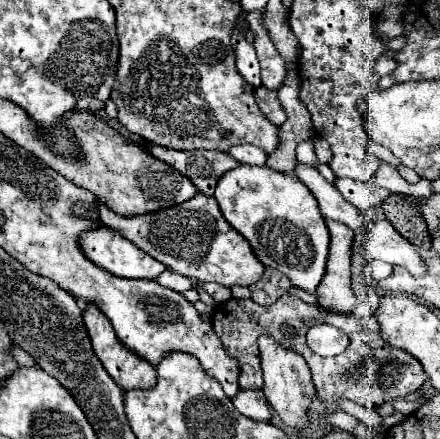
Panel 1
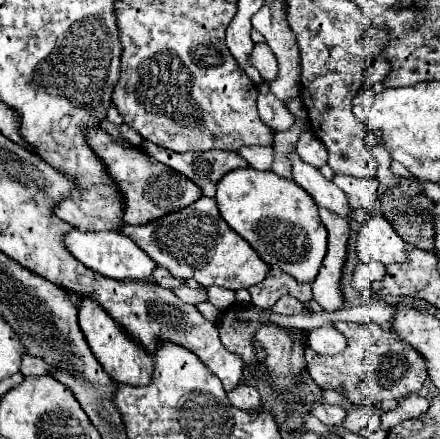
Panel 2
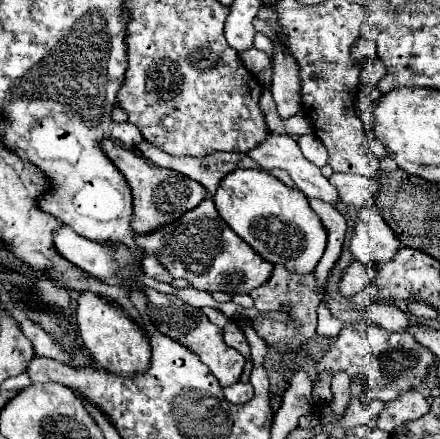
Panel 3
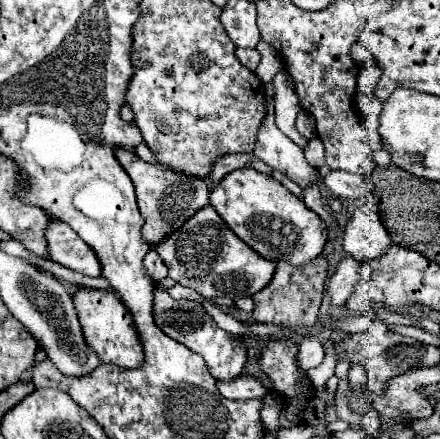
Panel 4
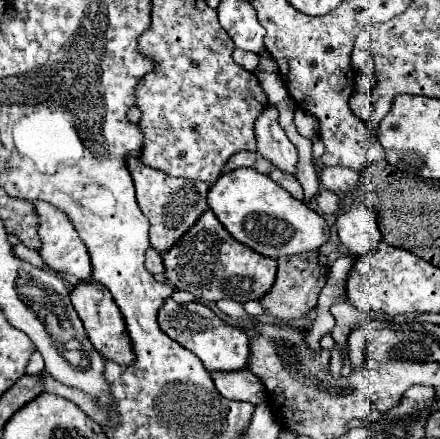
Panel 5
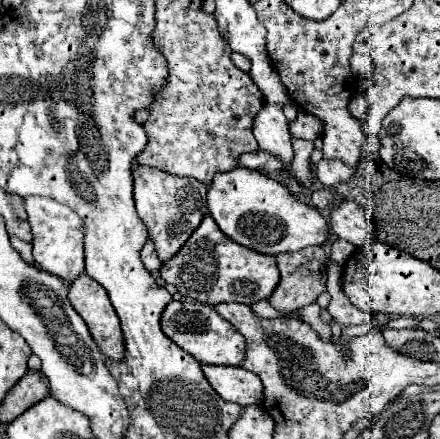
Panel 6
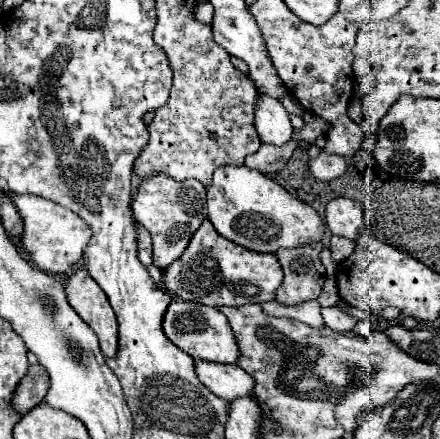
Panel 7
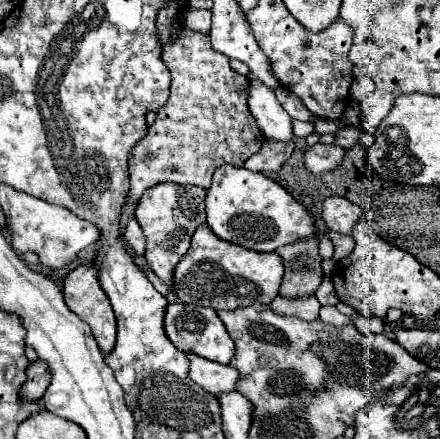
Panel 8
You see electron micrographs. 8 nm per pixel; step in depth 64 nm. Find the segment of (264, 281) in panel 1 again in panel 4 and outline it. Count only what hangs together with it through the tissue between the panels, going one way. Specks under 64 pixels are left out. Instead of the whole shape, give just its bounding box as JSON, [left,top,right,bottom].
[252,256,328,328]

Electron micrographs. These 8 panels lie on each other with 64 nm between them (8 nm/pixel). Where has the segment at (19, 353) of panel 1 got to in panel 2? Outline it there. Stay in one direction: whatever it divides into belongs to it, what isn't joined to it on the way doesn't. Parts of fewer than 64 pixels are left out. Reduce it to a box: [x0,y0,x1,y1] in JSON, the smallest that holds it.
[20,356,48,376]

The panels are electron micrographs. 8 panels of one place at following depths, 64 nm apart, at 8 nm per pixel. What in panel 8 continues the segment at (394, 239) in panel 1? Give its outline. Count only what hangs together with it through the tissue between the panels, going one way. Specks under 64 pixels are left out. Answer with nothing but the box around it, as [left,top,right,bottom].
[322,196,362,234]

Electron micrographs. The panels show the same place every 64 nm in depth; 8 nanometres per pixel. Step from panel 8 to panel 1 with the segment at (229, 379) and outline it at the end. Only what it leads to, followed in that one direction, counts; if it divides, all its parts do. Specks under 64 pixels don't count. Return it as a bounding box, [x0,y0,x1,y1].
[232,390,272,422]

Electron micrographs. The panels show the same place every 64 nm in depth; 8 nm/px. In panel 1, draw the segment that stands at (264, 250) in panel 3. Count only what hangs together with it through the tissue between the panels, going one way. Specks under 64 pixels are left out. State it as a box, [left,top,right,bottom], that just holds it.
[214,166,330,294]

